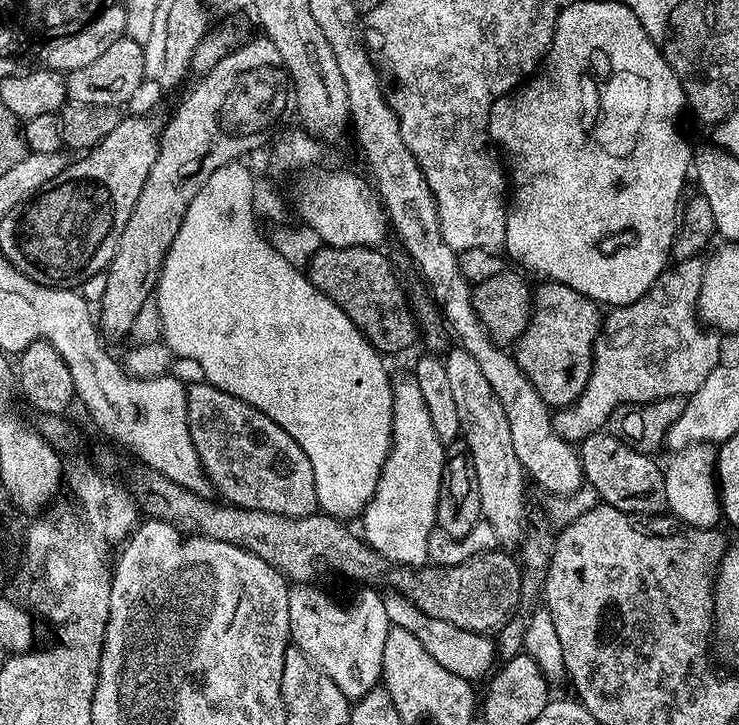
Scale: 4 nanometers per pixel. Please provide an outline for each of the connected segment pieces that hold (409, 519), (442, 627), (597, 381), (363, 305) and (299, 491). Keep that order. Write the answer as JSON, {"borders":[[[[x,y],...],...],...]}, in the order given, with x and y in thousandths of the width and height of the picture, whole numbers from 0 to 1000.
{"borders":[[[[562,517],[541,519],[529,526],[530,528],[530,619],[525,622],[525,630],[520,639],[520,647],[514,650],[512,668],[506,681],[498,690],[498,697],[493,699],[484,721],[493,727],[490,743],[494,750],[503,754],[514,768],[518,768],[526,779],[545,781],[549,783],[571,783],[581,777],[579,771],[579,742],[585,730],[590,727],[590,698],[593,695],[593,681],[595,680],[595,668],[601,662],[601,636],[604,633],[602,614],[587,599],[587,586],[582,583],[582,566],[576,566],[576,552],[571,549],[571,538],[566,538],[566,527]]],[[[525,814],[518,818],[520,836],[522,839],[522,852],[532,866],[555,869],[566,886],[571,886],[572,894],[582,902],[582,908],[589,908],[595,917],[604,919],[609,930],[620,930],[627,938],[644,941],[644,937],[659,924],[664,923],[666,905],[673,903],[671,891],[664,876],[652,872],[637,872],[625,869],[609,858],[598,858],[598,852],[582,852],[570,841],[568,834],[562,833],[552,823],[535,814]]],[[[951,357],[917,359],[885,389],[885,394],[869,411],[840,425],[828,425],[816,437],[815,457],[801,480],[801,519],[793,527],[788,543],[779,556],[756,564],[747,574],[747,589],[754,601],[770,610],[792,607],[798,599],[813,594],[823,583],[823,572],[838,557],[873,557],[903,546],[934,548],[950,527],[955,516],[966,510],[973,499],[974,463],[968,457],[950,450],[942,428],[945,406],[953,382]]],[[[434,342],[417,361],[414,379],[452,422],[457,422],[484,450],[487,459],[509,479],[516,488],[547,486],[566,469],[566,448],[549,403],[536,388],[530,364],[509,342]]],[[[269,527],[271,530],[253,531],[254,553],[254,586],[257,588],[257,604],[263,612],[263,621],[271,629],[271,641],[276,652],[281,655],[283,669],[299,679],[302,688],[311,697],[325,701],[342,701],[349,705],[364,705],[365,709],[390,712],[414,712],[429,705],[428,677],[425,676],[425,648],[419,643],[419,632],[360,571],[355,571],[344,560],[327,554],[327,549],[306,543],[295,538],[288,530]]]]}

